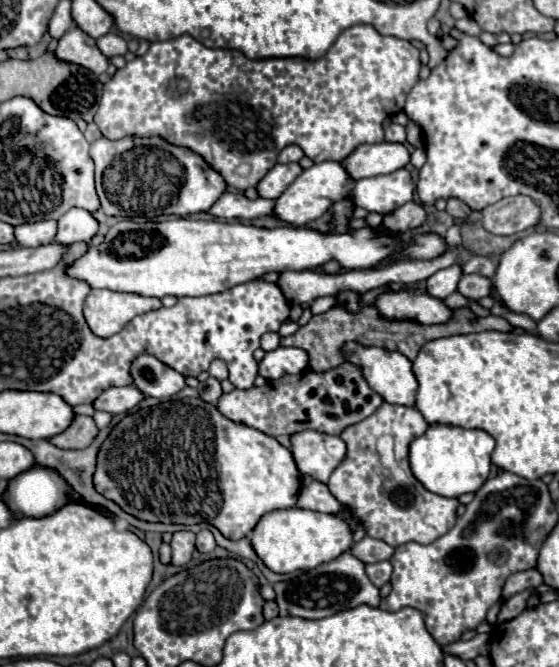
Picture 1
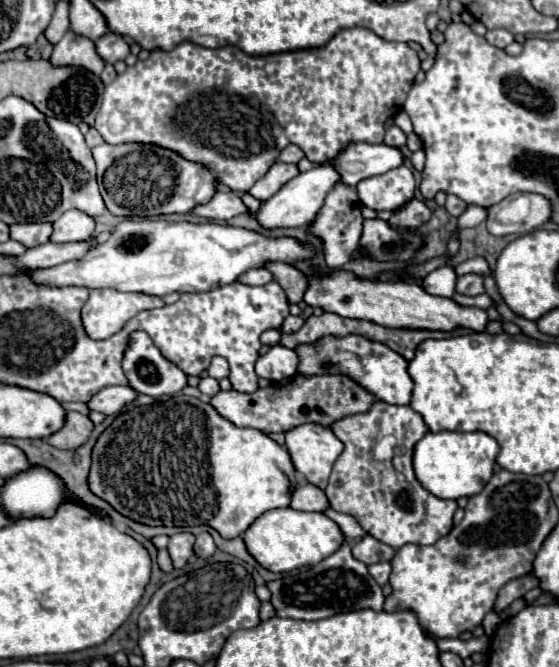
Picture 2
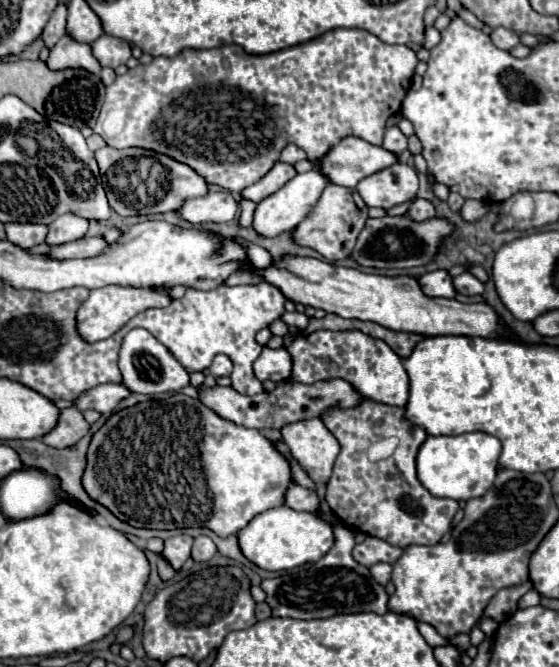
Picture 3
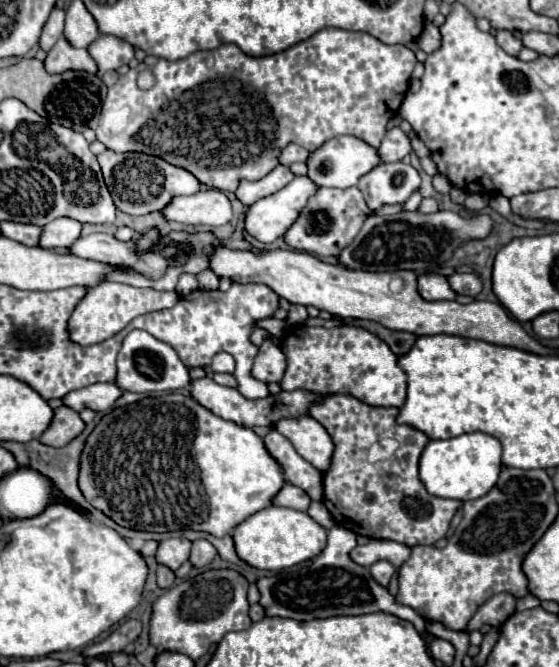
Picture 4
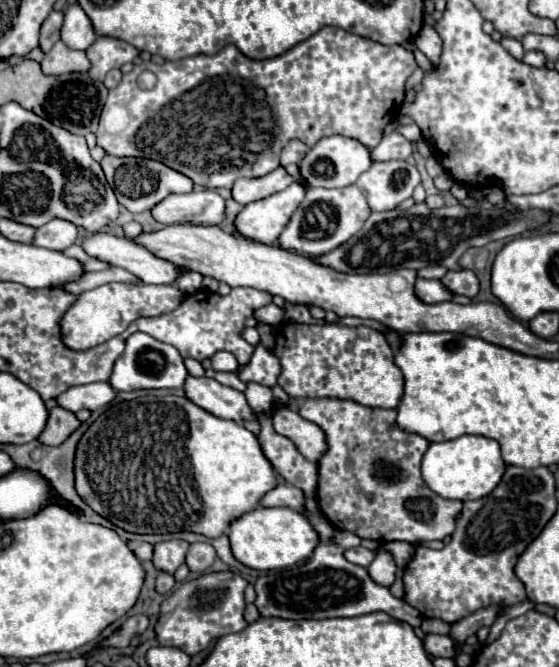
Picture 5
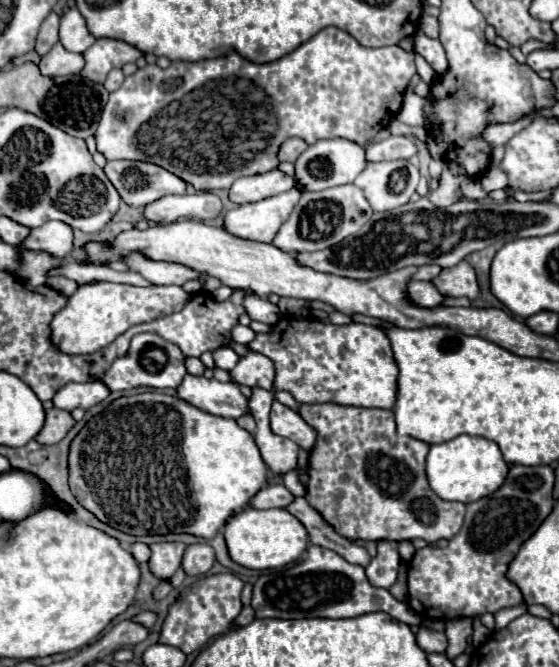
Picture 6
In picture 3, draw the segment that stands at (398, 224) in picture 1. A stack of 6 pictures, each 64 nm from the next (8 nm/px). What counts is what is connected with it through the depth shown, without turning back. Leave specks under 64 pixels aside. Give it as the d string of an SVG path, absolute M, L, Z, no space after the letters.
M414 200L404 216L408 216L410 220L428 220L434 214L436 214L436 210L428 200Z

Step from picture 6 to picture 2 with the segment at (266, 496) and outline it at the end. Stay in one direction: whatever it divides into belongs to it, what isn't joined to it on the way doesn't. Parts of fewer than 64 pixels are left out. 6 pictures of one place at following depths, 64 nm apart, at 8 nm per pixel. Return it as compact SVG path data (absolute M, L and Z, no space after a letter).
M302 484L294 488L290 506L294 510L304 510L304 512L326 512L330 508L324 490L316 488L314 484Z

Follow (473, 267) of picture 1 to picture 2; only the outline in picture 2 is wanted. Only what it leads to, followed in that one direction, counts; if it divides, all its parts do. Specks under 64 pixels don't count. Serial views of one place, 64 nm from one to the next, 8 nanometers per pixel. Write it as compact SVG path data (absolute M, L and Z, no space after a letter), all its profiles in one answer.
M480 256L478 258L470 258L464 264L458 264L456 272L458 274L470 274L470 272L474 272L474 274L492 274L488 262L484 258L480 258Z

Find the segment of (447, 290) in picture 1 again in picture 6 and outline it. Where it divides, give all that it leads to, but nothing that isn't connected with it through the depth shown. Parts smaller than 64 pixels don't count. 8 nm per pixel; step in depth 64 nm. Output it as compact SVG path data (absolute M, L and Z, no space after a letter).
M412 280L408 284L408 298L414 304L424 306L424 308L434 308L444 302L444 296L436 290L432 282L418 282L418 280Z

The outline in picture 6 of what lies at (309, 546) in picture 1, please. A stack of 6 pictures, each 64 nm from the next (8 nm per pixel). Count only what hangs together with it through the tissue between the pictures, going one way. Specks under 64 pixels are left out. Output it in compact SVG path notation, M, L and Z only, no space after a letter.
M244 508L226 522L224 538L228 544L230 558L240 566L252 570L268 570L292 564L306 552L310 542L304 524L296 516L292 516L286 508L270 508L270 510Z

